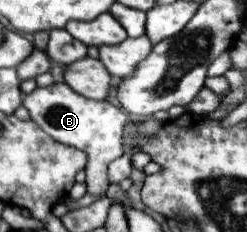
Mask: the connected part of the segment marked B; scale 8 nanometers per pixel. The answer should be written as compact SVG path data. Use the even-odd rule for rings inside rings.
M52 84L46 88L36 88L32 94L24 96L26 110L30 118L46 130L54 140L74 146L88 154L86 164L86 194L90 196L106 196L108 190L108 164L122 156L122 124L132 118L126 116L120 108L112 106L106 100L88 100L66 84Z

